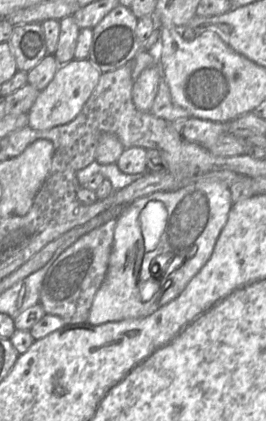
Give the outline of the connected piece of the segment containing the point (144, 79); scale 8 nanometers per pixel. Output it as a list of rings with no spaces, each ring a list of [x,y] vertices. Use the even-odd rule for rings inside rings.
[[[159,62],[144,69],[133,86],[133,101],[141,112],[150,112],[163,79],[163,71]]]

